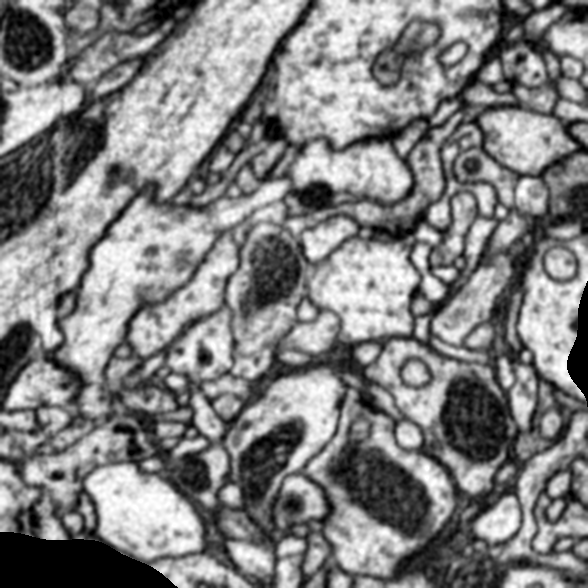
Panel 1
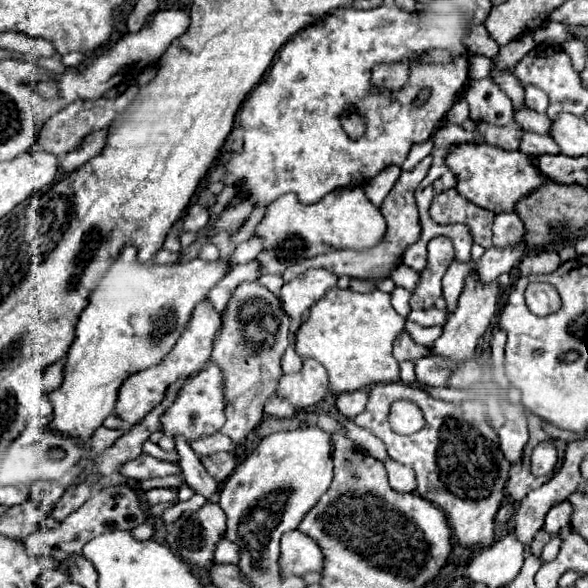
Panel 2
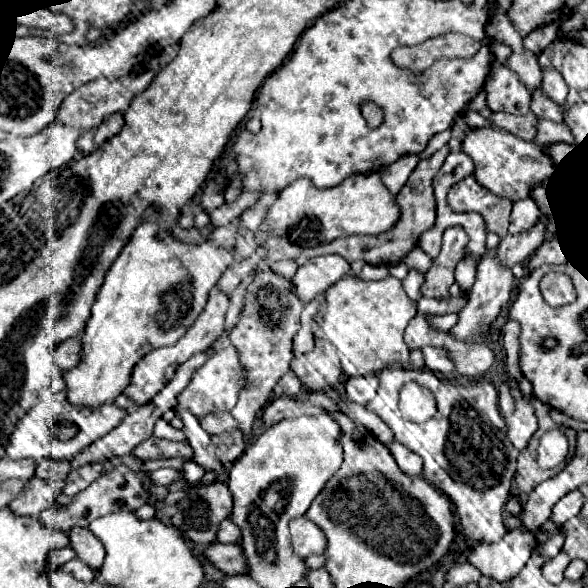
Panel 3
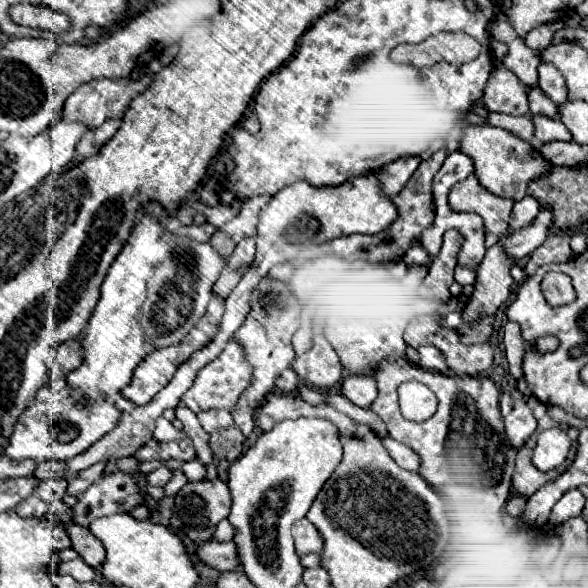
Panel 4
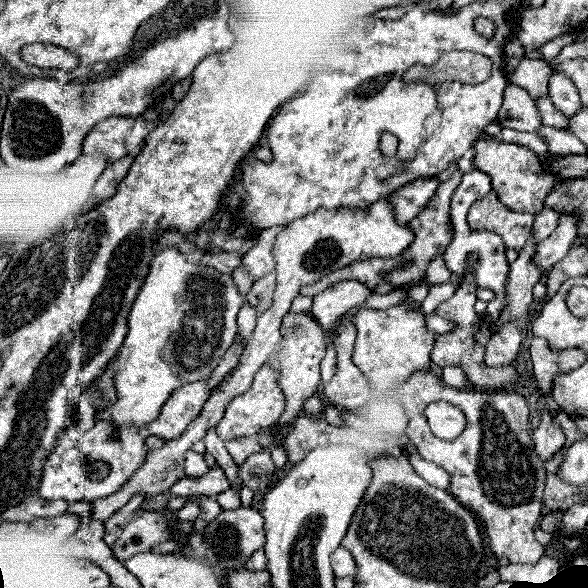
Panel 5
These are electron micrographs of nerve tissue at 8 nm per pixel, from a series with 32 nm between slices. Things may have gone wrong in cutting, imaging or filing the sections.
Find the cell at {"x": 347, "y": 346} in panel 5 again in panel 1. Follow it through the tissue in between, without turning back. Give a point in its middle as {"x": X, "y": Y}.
{"x": 318, "y": 338}

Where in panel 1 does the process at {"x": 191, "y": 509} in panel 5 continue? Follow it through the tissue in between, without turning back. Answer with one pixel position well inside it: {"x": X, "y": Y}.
{"x": 162, "y": 429}

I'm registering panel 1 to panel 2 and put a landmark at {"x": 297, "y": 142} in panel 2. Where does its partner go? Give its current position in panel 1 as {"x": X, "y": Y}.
{"x": 328, "y": 90}

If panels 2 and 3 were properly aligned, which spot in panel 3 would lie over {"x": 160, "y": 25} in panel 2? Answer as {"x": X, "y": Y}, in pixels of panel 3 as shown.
{"x": 182, "y": 5}

